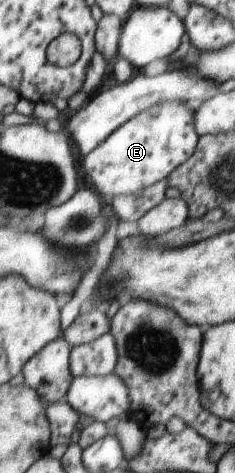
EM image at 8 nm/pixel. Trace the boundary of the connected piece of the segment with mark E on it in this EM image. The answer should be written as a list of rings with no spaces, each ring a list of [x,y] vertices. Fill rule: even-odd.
[[[167,101],[140,112],[122,124],[103,144],[83,159],[85,174],[89,176],[96,190],[108,201],[117,195],[139,193],[140,190],[164,181],[177,166],[187,162],[197,150],[200,134],[196,130],[196,110],[191,110],[185,101]]]

